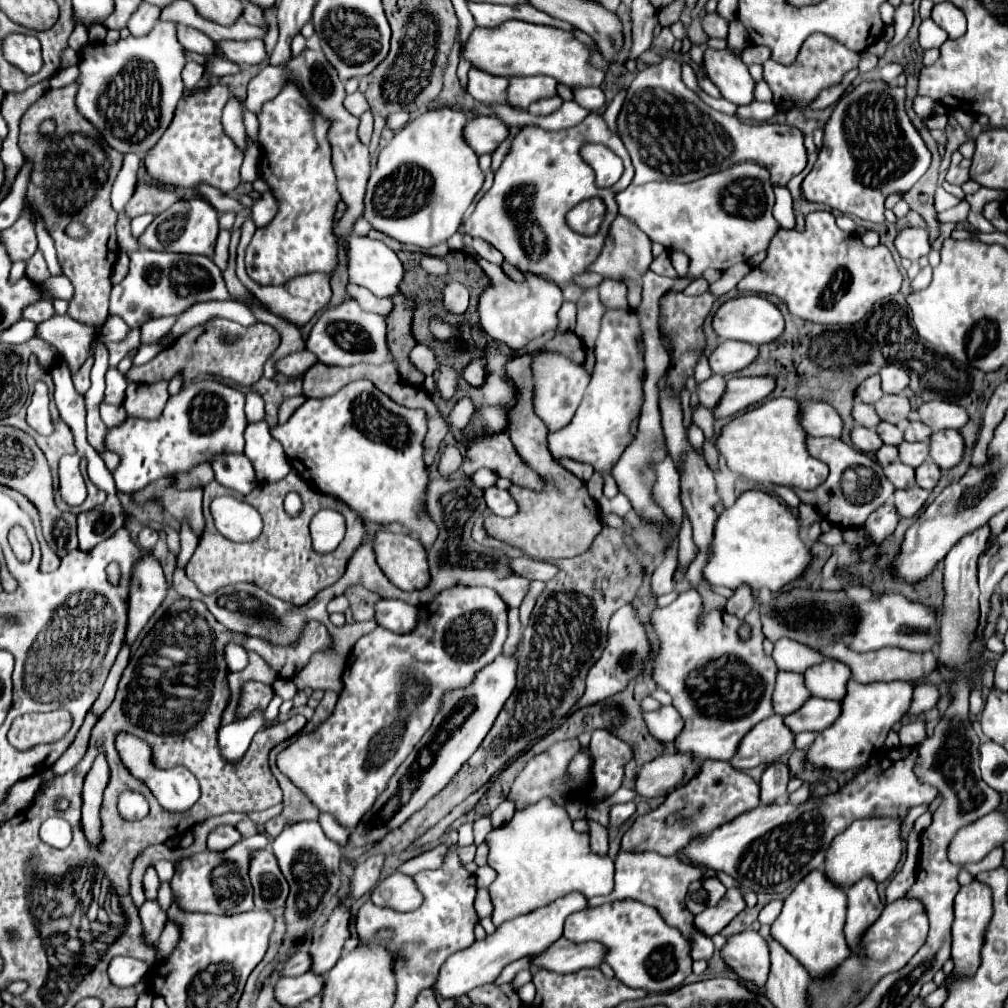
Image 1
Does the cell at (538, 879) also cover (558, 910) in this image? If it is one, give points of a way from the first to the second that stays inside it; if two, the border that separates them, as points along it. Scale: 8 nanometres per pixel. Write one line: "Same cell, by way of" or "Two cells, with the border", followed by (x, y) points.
Two cells, with the border (497, 927), (511, 919), (526, 915), (539, 907), (547, 906), (571, 891), (580, 892), (588, 900)

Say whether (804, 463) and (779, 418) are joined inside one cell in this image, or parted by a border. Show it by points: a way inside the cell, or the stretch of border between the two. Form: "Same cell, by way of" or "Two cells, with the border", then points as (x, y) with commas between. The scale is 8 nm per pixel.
Same cell, by way of (791, 460)

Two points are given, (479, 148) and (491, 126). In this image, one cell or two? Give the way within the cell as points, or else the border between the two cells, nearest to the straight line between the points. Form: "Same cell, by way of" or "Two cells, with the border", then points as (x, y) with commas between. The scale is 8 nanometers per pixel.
Same cell, by way of (479, 135)

